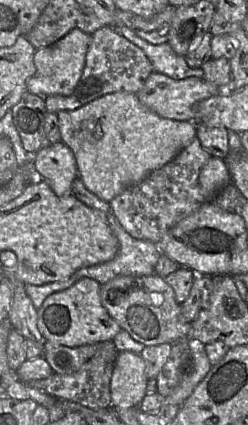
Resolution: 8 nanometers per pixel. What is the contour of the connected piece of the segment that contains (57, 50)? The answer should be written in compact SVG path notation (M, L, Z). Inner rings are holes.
M74 28L55 43L36 49L34 52L36 71L27 80L27 91L43 97L71 95L81 78L90 42L90 34Z

